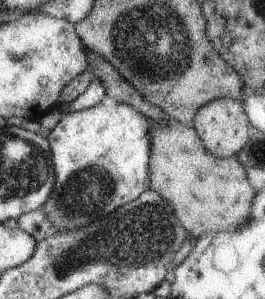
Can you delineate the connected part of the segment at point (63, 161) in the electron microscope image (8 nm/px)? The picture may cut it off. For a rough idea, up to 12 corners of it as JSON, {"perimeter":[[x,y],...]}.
{"perimeter":[[107,94],[47,138],[54,230],[150,189],[151,121]]}

